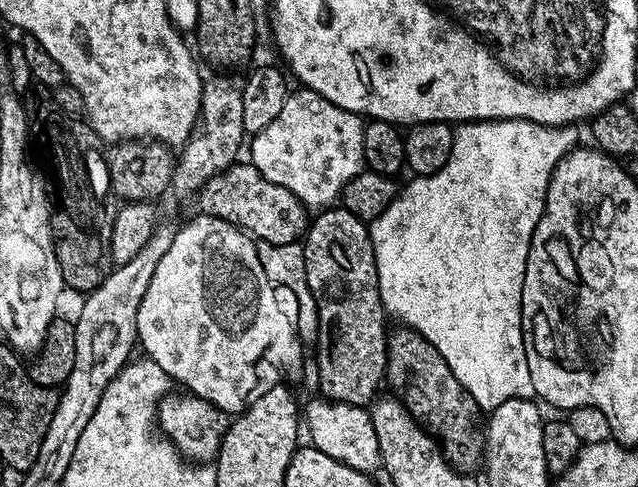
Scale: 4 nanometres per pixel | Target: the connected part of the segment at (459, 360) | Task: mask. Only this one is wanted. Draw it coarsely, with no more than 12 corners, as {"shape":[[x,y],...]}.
{"shape":[[461,122],[370,224],[380,299],[485,412],[584,124]]}

